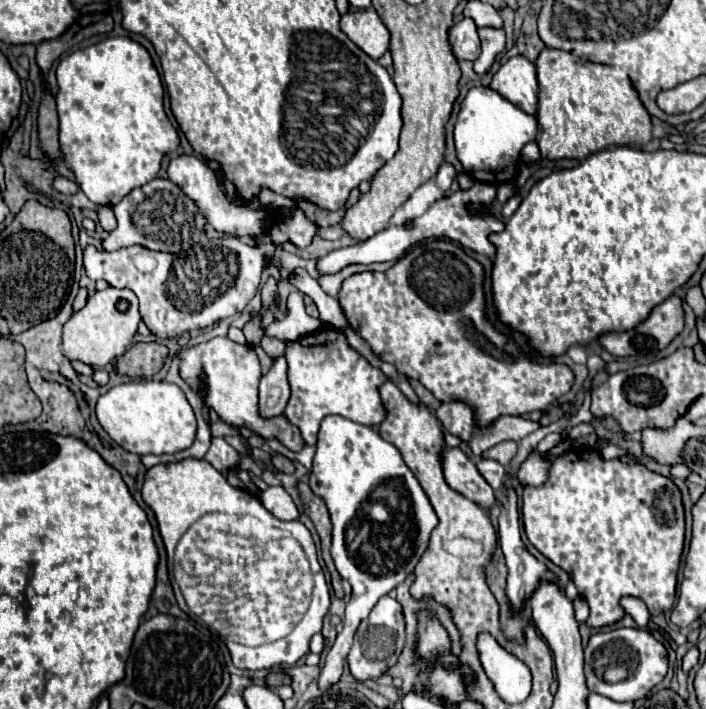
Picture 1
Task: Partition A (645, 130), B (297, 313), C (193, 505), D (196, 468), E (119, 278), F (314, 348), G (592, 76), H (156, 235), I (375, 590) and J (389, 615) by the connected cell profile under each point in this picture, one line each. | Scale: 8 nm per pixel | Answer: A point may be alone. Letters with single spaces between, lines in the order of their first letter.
A G
B
C D
E
F
H
I
J

